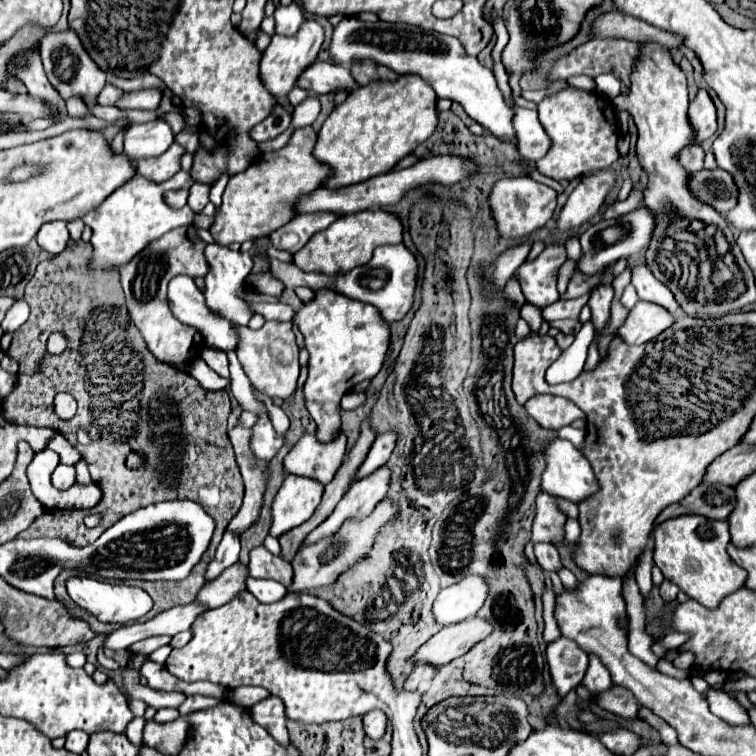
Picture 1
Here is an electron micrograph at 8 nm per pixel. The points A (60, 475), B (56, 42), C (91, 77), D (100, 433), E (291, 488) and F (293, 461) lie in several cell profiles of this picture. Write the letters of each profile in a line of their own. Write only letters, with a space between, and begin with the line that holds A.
A
B C
D
E
F

